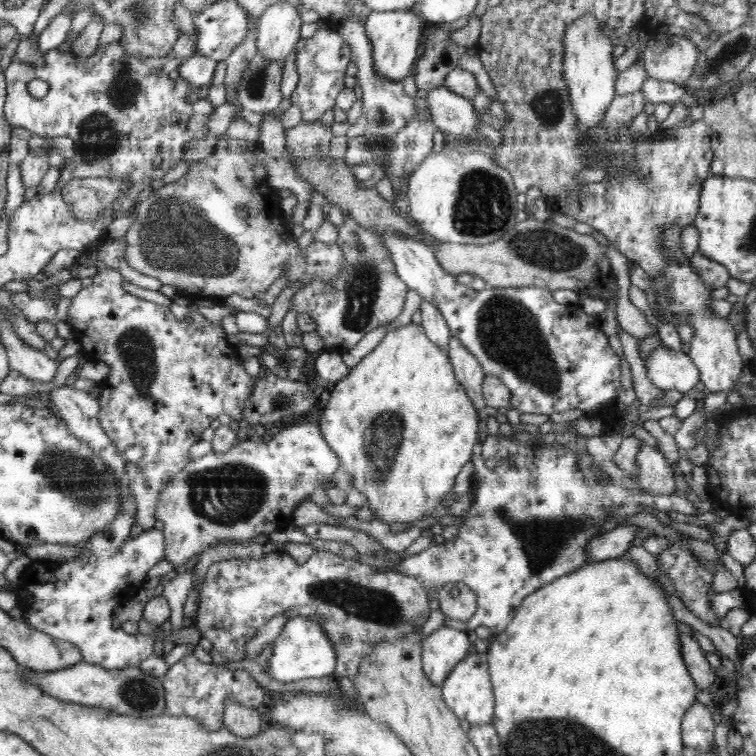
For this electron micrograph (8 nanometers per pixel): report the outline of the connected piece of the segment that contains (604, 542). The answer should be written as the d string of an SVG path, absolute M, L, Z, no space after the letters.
M622 523L611 532L603 533L599 538L593 539L584 550L588 555L588 562L628 555L630 543L640 530L638 526L627 526Z

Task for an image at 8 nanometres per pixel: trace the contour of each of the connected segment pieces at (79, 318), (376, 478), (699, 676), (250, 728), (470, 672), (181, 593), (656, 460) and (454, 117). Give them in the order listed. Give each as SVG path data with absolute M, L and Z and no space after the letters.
M110 268L98 270L98 273L93 276L93 283L83 288L73 299L67 312L67 321L72 325L75 330L75 339L82 345L84 352L93 352L96 354L98 360L106 362L110 366L110 372L108 376L102 381L98 382L98 386L101 389L99 394L99 405L100 414L100 425L106 431L106 435L110 437L112 445L116 445L116 451L122 453L128 446L142 446L144 448L144 456L140 461L135 464L129 464L126 466L126 473L128 477L129 491L132 493L133 501L137 507L137 513L135 517L135 527L144 528L145 531L152 529L155 525L156 517L153 515L154 511L158 510L158 498L160 498L160 492L170 484L170 480L176 476L176 474L182 472L186 465L190 464L191 458L189 457L189 448L195 442L201 439L202 433L206 428L210 426L210 422L220 414L228 414L231 420L239 422L242 419L245 404L252 394L257 378L250 377L248 373L242 367L242 362L238 362L234 356L230 356L230 348L228 348L228 342L226 342L224 336L226 336L225 330L218 324L210 324L198 311L197 306L192 302L188 301L190 307L190 320L179 321L174 317L174 314L170 311L168 306L160 306L154 304L149 300L142 300L140 297L132 293L124 291L122 287L123 278L122 275Z
M410 322L404 327L388 331L380 344L377 344L373 351L350 369L350 372L335 383L331 395L326 396L326 405L321 413L316 416L319 423L322 437L332 448L332 451L340 458L341 471L354 477L352 490L358 490L365 494L366 506L374 509L374 520L383 520L385 524L392 525L400 523L413 526L414 521L419 521L429 516L436 508L440 508L440 502L450 496L450 490L455 486L455 479L466 464L472 460L474 445L478 442L480 429L480 417L478 409L470 401L462 384L458 383L452 363L450 362L449 351L444 351L432 343L424 331L422 325L414 325Z
M686 633L679 636L683 661L686 663L688 672L696 683L698 690L711 688L716 678L715 671L706 655L694 637Z
M226 700L223 726L240 737L254 737L262 730L261 709Z
M471 651L448 673L441 689L448 708L459 719L465 718L471 725L492 723L495 704L486 654Z
M193 569L190 571L182 570L177 577L163 584L164 597L171 607L172 630L170 630L170 633L184 628L182 623L186 613L184 604L186 604L188 594L192 590L193 573Z
M642 443L635 463L639 483L645 492L650 495L676 494L673 468L658 449Z
M432 87L427 94L431 120L436 130L462 135L474 139L480 119L474 109L473 101L452 92L448 87Z

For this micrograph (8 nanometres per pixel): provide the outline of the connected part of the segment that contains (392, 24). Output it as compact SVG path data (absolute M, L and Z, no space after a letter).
M416 9L386 13L371 12L364 22L364 27L366 27L366 37L372 43L372 59L376 73L396 82L413 73L417 64L418 48L423 41L423 35L420 35L424 32L423 25L424 20Z

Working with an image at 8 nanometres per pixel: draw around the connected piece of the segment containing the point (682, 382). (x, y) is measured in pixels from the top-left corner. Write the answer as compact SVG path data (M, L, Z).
M663 344L647 356L645 368L651 382L664 392L677 390L686 394L701 380L698 367L689 353L670 349Z

